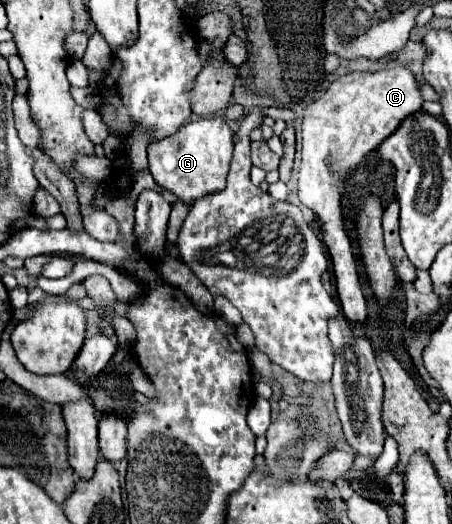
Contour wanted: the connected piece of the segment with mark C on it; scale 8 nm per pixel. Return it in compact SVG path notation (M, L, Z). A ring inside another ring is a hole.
M398 65L376 73L348 73L336 79L320 101L314 101L304 111L302 119L302 163L298 173L298 197L310 207L322 229L322 241L332 259L336 279L336 293L342 313L348 321L366 319L366 299L360 287L352 243L344 229L342 219L342 185L348 173L362 163L396 127L422 107L422 95L414 75Z

